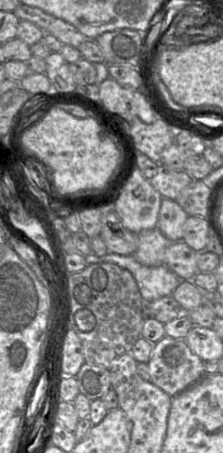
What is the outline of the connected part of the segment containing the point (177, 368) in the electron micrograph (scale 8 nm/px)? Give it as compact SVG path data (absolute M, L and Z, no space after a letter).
M169 336L154 345L147 364L150 382L171 397L206 375L205 361L191 351L185 339Z

